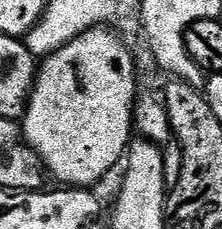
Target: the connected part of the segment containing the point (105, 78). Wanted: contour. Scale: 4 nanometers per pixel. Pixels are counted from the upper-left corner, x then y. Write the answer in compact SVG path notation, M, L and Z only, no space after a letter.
M94 28L86 34L72 38L63 48L40 63L33 95L25 107L23 138L38 154L48 177L65 188L93 188L108 170L117 166L117 161L126 157L130 149L129 137L135 134L134 107L137 95L137 66L133 54L125 42L112 29Z

